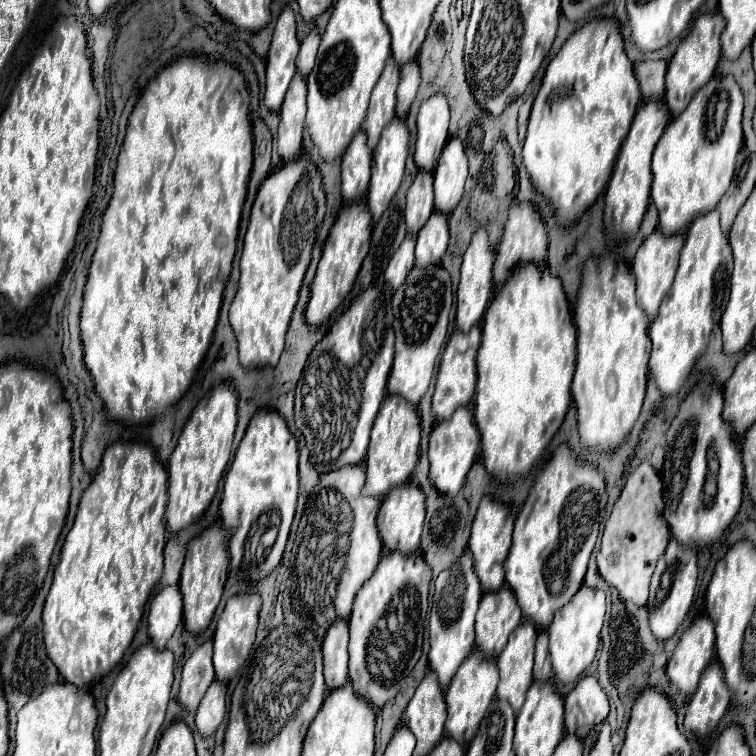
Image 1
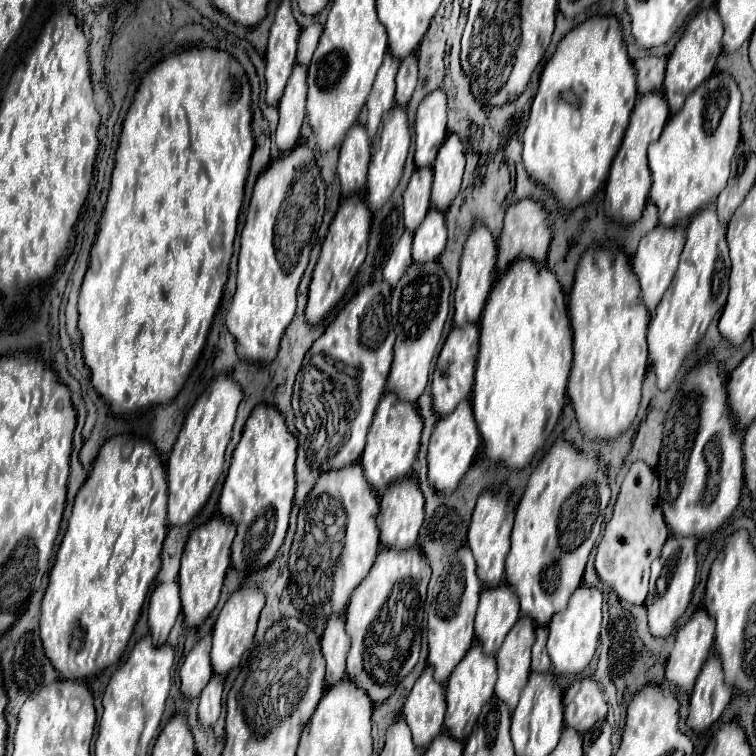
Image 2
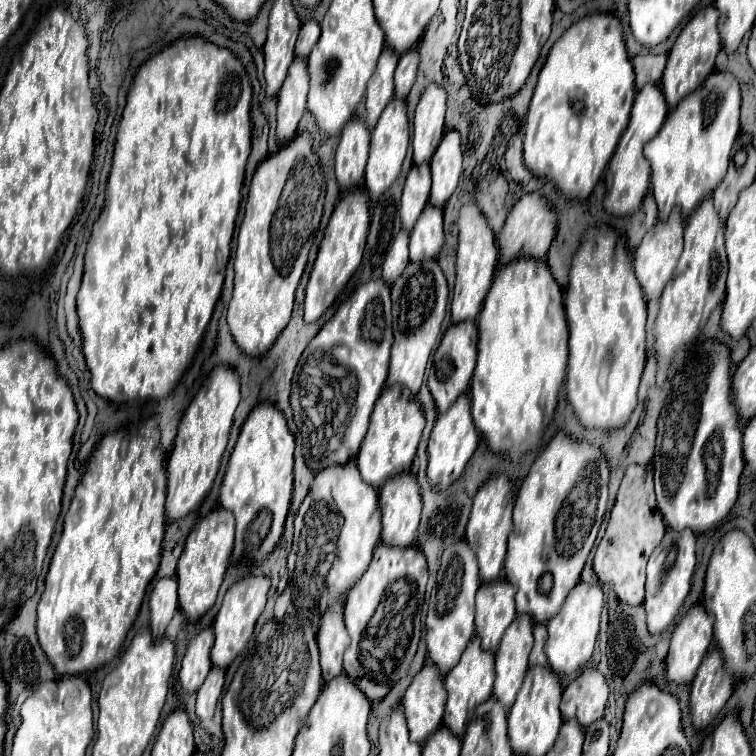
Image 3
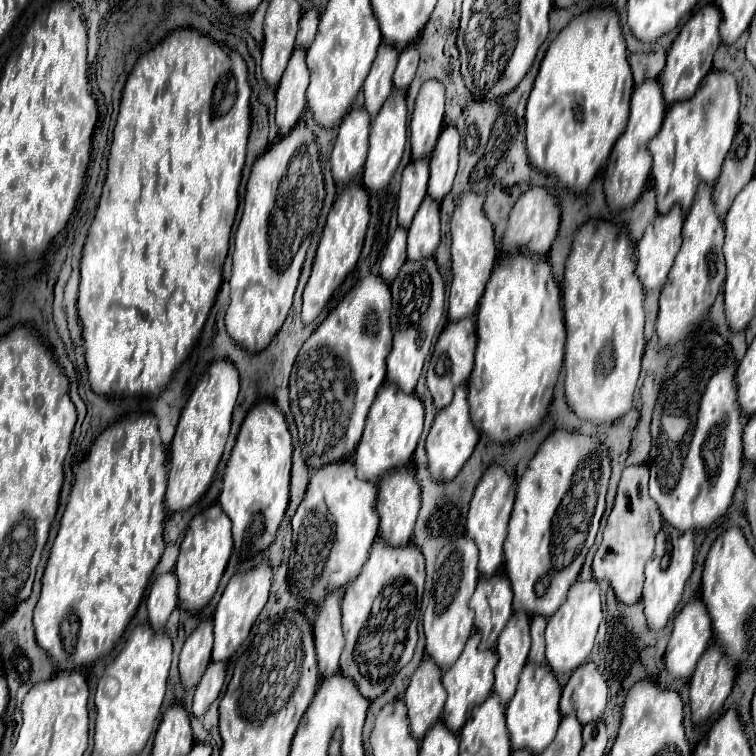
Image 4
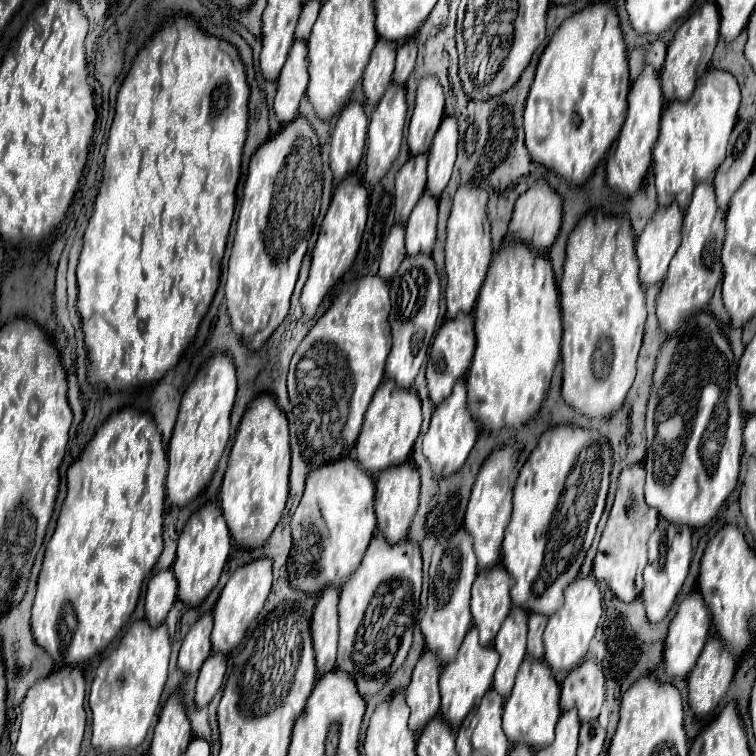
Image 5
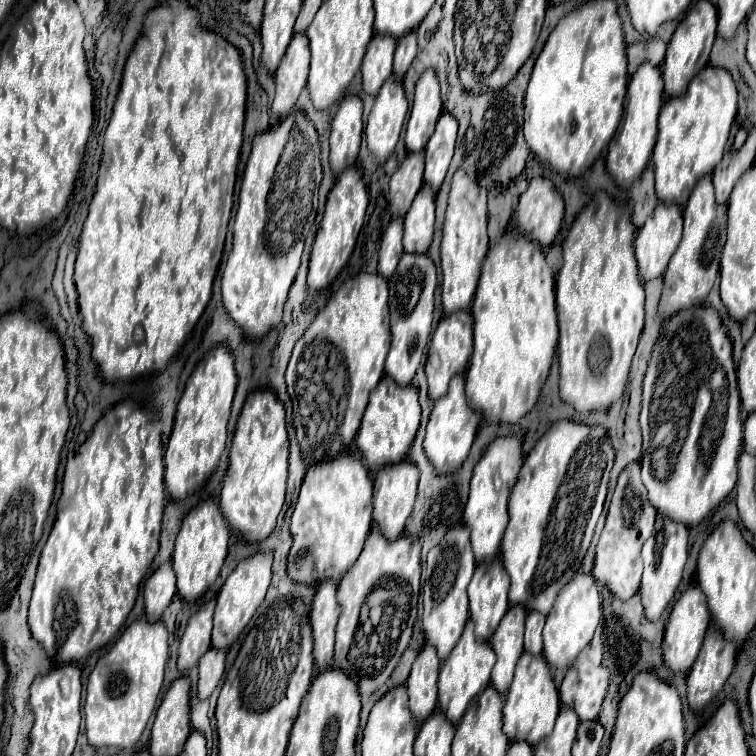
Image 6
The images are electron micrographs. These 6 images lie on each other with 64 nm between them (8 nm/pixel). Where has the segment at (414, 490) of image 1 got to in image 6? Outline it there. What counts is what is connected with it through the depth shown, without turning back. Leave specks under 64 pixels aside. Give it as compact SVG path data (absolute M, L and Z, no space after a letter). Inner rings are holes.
M402 460L400 464L390 464L388 468L380 468L374 476L374 522L382 530L388 540L396 540L404 532L404 522L412 512L412 504L416 500L418 486L418 468L410 460Z

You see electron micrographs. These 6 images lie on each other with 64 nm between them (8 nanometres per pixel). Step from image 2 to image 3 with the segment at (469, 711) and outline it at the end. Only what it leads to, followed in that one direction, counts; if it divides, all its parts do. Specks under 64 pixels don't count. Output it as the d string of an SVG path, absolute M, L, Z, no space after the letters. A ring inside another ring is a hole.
M474 636L468 644L468 648L464 650L460 662L446 674L444 678L444 686L448 690L448 702L446 702L446 712L444 712L444 726L452 730L454 736L462 736L468 720L472 718L472 712L476 708L476 704L482 704L484 700L488 700L492 696L492 684L494 684L494 654L492 652L484 652L480 648L480 638Z

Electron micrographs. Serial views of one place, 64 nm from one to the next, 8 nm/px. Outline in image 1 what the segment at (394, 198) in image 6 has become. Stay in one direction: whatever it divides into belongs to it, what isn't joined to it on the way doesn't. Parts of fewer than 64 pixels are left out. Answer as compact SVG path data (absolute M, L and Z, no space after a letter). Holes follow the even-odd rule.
M420 170L406 192L406 212L404 220L408 232L416 234L424 222L434 212L434 192L432 192L432 172Z

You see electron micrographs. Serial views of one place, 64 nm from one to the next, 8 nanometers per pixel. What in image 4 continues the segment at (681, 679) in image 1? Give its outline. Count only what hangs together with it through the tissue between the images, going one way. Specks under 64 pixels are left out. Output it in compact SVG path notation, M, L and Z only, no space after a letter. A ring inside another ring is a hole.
M690 598L674 618L672 636L664 654L670 678L690 678L712 638L712 620L702 600Z

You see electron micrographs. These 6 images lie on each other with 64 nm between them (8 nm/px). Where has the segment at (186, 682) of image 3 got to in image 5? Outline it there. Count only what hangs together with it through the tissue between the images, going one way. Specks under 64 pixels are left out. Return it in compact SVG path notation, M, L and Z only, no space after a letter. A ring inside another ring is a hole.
M206 612L196 620L196 624L190 626L188 634L182 640L178 668L184 674L198 672L202 662L206 660L206 656L212 652L210 632L212 632L212 612Z

